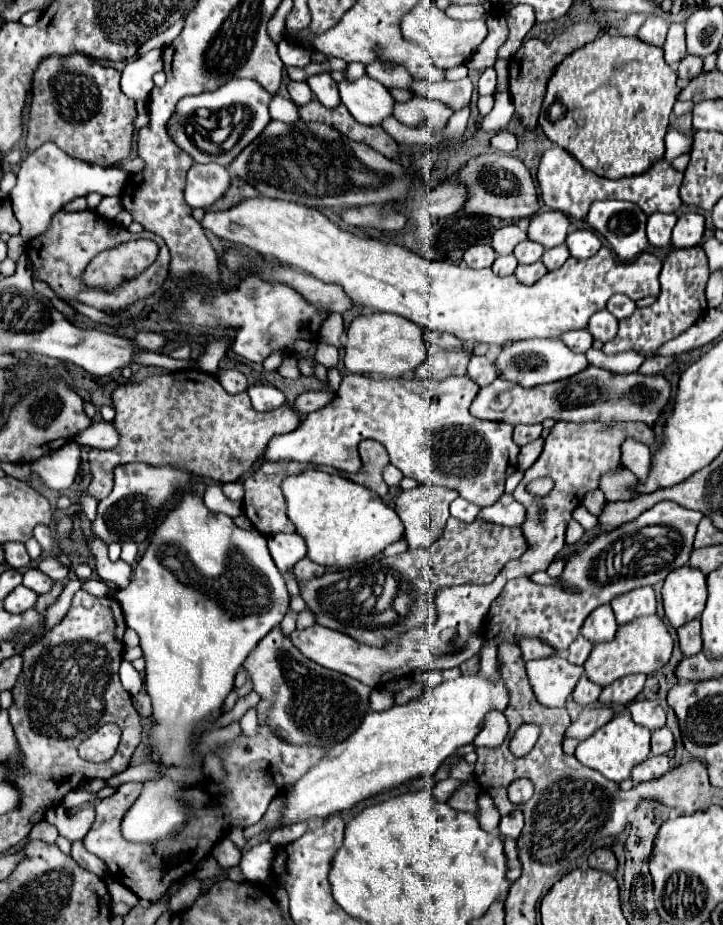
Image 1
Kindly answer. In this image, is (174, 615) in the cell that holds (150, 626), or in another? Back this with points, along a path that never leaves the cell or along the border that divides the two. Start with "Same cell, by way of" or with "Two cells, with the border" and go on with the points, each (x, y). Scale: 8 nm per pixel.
Same cell, by way of (163, 628)

